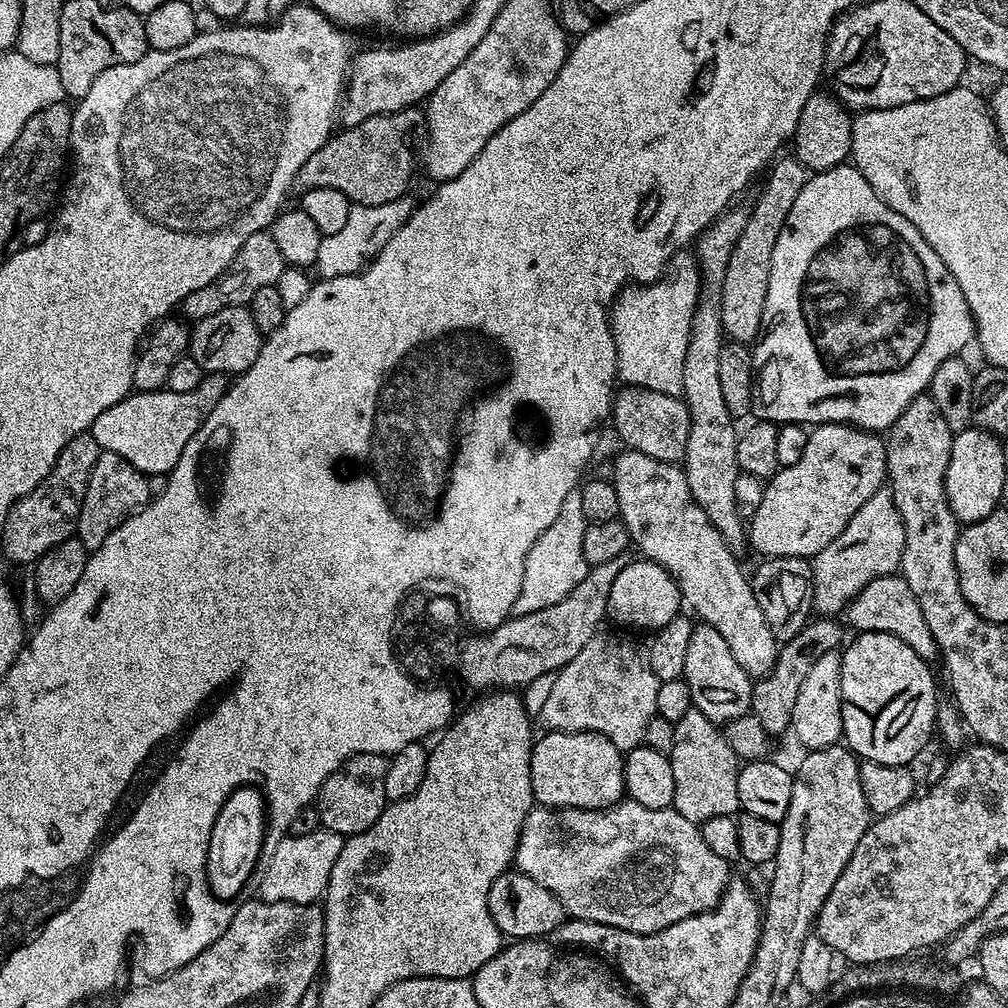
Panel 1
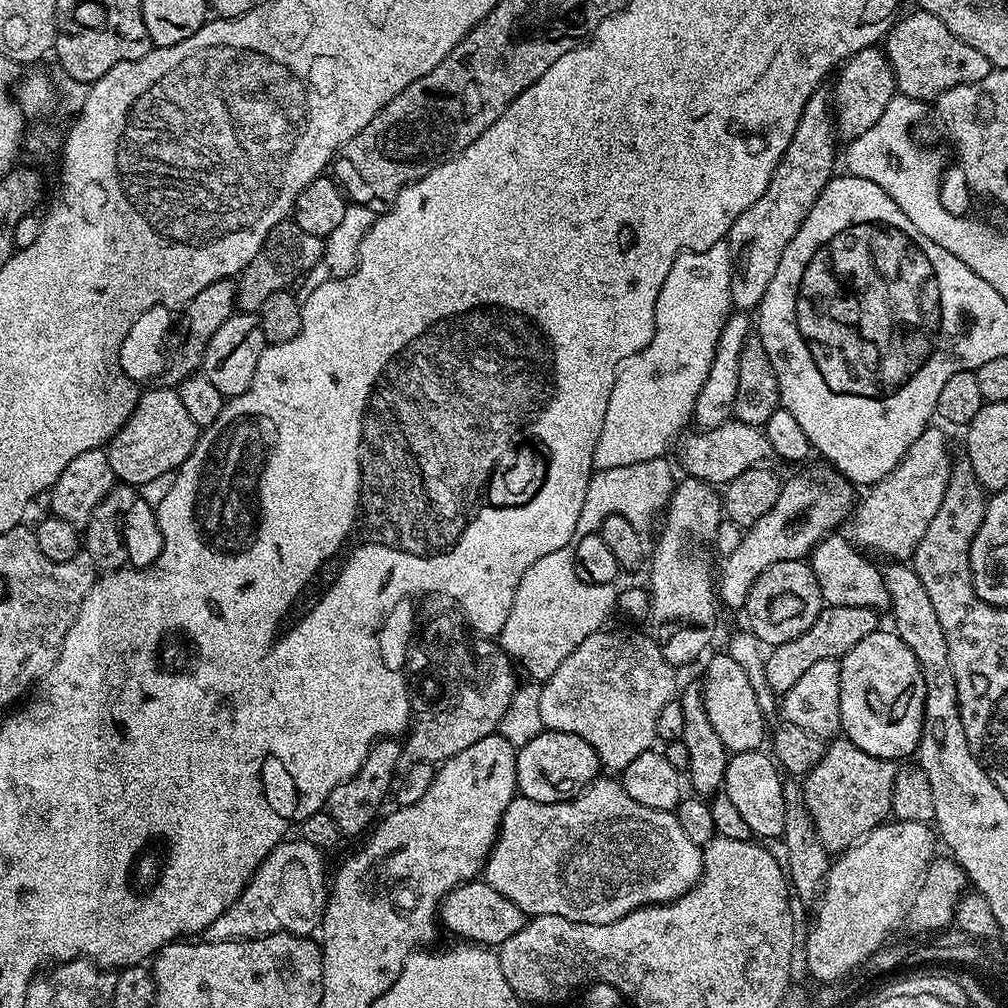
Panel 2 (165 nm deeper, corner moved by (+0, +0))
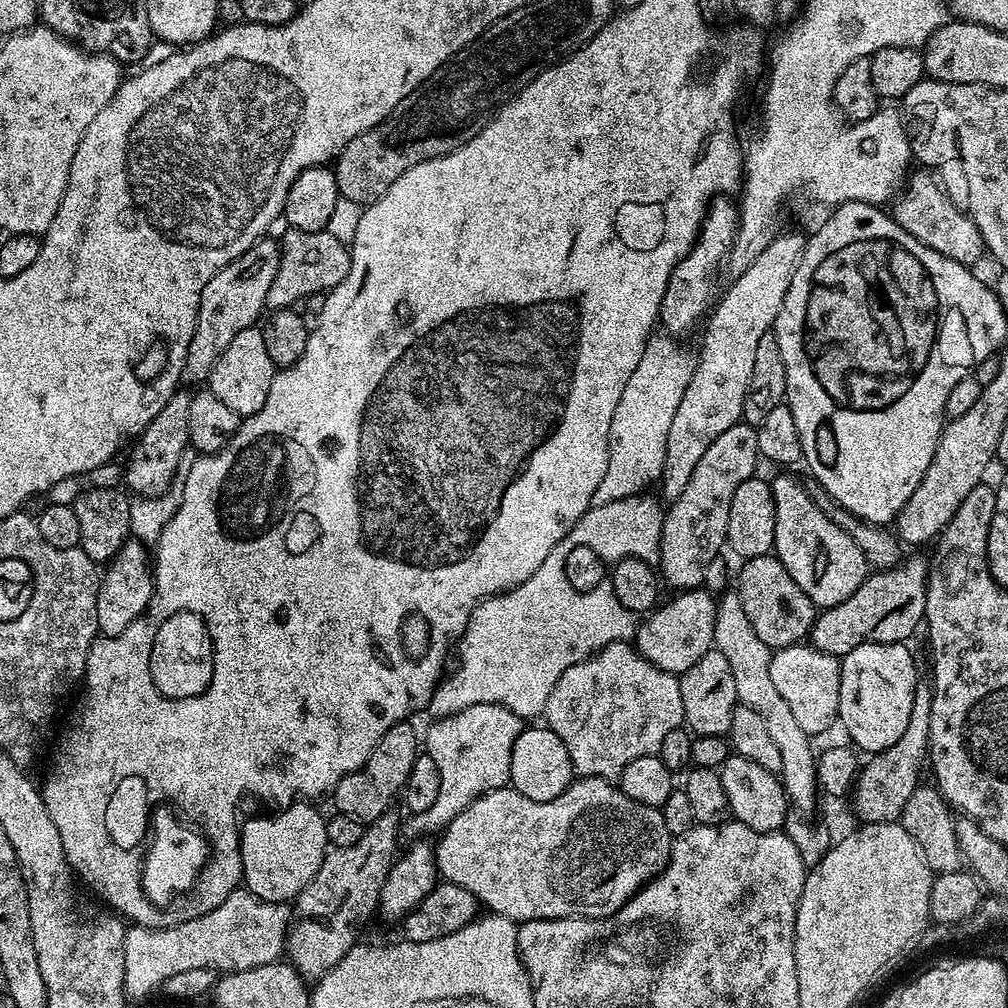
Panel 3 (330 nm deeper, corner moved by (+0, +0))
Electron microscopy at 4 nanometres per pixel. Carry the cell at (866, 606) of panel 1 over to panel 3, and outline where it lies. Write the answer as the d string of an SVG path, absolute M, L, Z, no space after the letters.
M790 476L771 477L774 496L774 555L786 566L786 574L802 586L802 594L817 609L846 602L870 574L870 566L854 538L834 523L827 511L816 505L807 490Z

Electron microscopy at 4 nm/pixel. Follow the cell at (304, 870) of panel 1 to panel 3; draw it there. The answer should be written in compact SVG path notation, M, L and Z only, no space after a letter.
M247 890L232 892L210 914L195 916L169 928L129 927L124 934L125 993L133 1001L140 1000L155 988L163 989L166 978L174 978L174 974L186 970L211 968L217 974L227 974L277 963L285 955L289 927L288 904L262 901Z

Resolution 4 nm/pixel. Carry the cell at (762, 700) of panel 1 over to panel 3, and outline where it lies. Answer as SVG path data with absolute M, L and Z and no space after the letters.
M912 556L901 559L895 568L882 568L869 574L862 586L846 598L846 602L838 602L838 606L825 608L816 617L812 624L810 633L811 647L819 652L825 652L831 656L842 658L850 654L863 644L902 644L911 641L911 636L915 634L916 627L921 627L926 610L926 594L928 593L928 566L929 561L920 556Z

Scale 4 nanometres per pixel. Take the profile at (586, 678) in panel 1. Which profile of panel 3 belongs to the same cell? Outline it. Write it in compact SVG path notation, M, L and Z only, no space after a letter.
M619 640L582 663L567 668L562 678L558 678L554 690L550 690L542 716L548 719L545 720L548 729L562 738L577 777L601 776L603 780L611 781L619 778L634 758L657 755L666 734L684 724L682 690L679 679L673 673L654 666L631 643Z

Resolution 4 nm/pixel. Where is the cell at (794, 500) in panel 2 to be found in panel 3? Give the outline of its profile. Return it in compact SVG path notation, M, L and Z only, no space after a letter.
M703 586L673 596L676 597L669 604L661 603L639 621L634 647L654 666L673 674L683 674L698 662L698 658L702 658L702 654L713 651L718 600Z

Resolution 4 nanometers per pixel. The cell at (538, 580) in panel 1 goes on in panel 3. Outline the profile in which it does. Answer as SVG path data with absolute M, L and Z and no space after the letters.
M568 544L554 546L550 554L546 554L546 562L509 592L501 592L499 596L488 596L477 603L476 609L470 614L466 630L460 636L460 668L441 679L436 685L432 701L427 711L433 717L441 718L455 715L464 708L479 703L496 703L513 711L514 714L530 718L539 717L543 713L546 702L550 698L550 690L558 683L558 678L570 666L580 664L596 652L601 652L619 640L628 642L636 635L638 627L637 613L626 610L614 594L611 583L605 582L594 586L589 592L579 592L570 586L564 573L566 554L570 554Z

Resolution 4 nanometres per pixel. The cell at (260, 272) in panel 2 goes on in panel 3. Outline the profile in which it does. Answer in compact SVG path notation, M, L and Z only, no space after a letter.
M288 228L284 237L279 237L280 265L274 282L270 282L270 294L266 294L265 309L291 308L299 305L299 300L307 296L319 297L332 291L352 265L349 245L338 242L327 230L322 232L303 232L297 228Z

